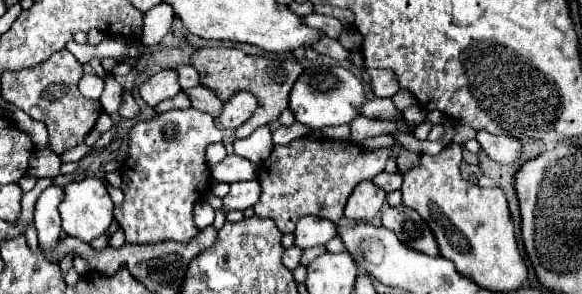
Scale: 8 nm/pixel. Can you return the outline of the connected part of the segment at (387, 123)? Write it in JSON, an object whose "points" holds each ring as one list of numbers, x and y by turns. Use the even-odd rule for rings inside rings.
{"points":[[358,114,354,120,352,120,352,142,360,144,362,140,366,138,372,138,372,136,380,136,380,134,386,134,386,132,408,132,412,134,410,130,406,130,404,124,394,124,392,120,372,120,372,118,366,118,362,114]]}

